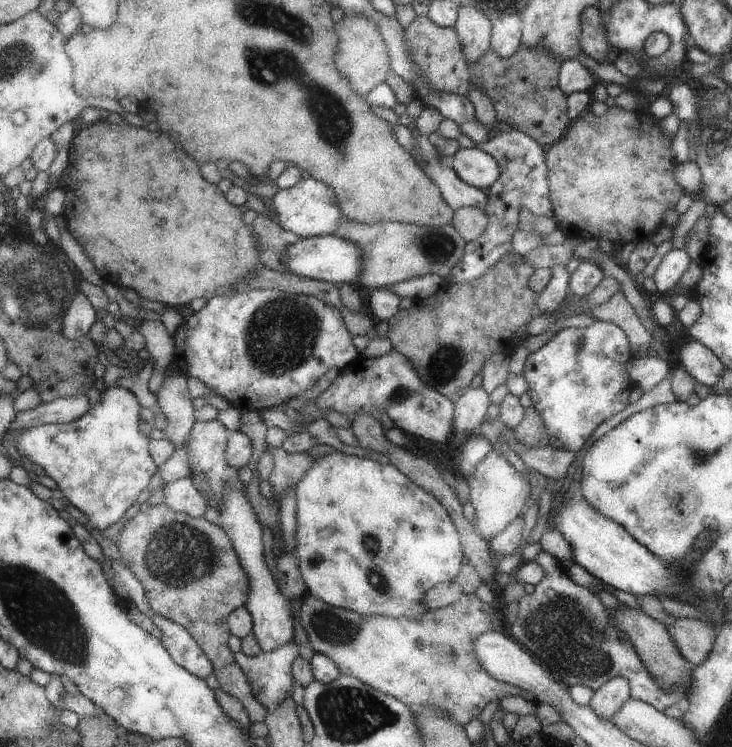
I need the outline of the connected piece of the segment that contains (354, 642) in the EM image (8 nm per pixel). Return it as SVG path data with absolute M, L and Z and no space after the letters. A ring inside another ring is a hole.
M474 593L463 594L456 602L439 609L430 609L429 612L415 616L414 619L382 615L366 616L328 605L312 594L304 595L300 602L296 608L296 616L310 637L311 647L315 653L327 655L341 674L356 677L385 695L392 695L405 702L414 714L424 704L436 704L447 710L453 721L464 726L469 720L478 719L485 705L493 700L517 695L526 701L534 701L532 692L492 678L479 664L473 649L473 640L491 629L495 610L490 603L483 602Z

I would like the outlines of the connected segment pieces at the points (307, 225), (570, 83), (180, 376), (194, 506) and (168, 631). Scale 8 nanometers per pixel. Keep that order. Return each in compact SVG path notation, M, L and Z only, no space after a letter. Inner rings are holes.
M314 177L301 178L298 184L279 191L268 201L277 216L277 223L287 231L298 235L300 239L320 235L334 235L342 212L337 203L334 190L325 182Z
M577 59L561 64L557 80L561 92L566 96L578 91L593 91L598 83L595 74Z
M181 372L165 377L158 395L159 406L168 418L165 433L177 444L177 448L188 445L192 429L196 426L196 408L188 388L189 376Z
M191 476L166 486L164 503L179 513L186 513L196 518L204 517L209 507L203 492L196 488Z
M158 614L154 616L154 624L163 631L165 647L183 667L203 679L216 673L209 654L184 625Z

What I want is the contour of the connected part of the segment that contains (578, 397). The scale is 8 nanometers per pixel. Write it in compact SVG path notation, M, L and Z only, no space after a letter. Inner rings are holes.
M596 320L588 327L562 329L537 351L527 356L523 365L523 376L528 383L527 393L533 407L544 421L550 445L577 453L599 424L629 405L628 397L636 384L625 368L627 362L638 354L639 352L630 350L627 334L622 328L608 321Z

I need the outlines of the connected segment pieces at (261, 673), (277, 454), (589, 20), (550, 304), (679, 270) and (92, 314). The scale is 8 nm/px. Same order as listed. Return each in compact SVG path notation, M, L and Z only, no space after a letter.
M294 640L278 649L260 651L254 656L243 650L235 653L236 660L250 679L250 686L257 701L266 708L277 707L292 694L295 680L291 669L299 647Z
M272 447L269 451L273 456L273 471L270 473L268 481L274 489L272 498L279 502L279 496L287 488L296 487L298 481L317 460L307 453L290 454L280 447Z
M588 6L582 12L582 32L578 36L582 53L598 62L611 62L614 58L610 44L606 40L606 30L602 30L602 18L597 6Z
M556 265L551 269L551 281L542 290L535 302L535 316L556 311L566 296L570 294L568 290L570 274L568 274L566 265Z
M671 249L662 256L656 272L652 276L656 283L656 290L664 294L670 290L687 270L691 258L685 250Z
M80 290L65 312L64 336L73 341L80 340L90 334L90 330L98 321L98 309L94 306L90 295Z

